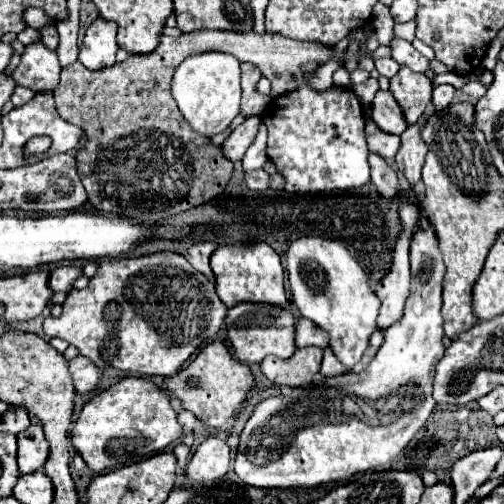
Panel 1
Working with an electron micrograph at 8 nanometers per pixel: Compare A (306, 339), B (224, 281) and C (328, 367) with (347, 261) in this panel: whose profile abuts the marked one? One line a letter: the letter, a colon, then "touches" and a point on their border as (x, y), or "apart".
A: touches (318, 326)
B: touches (285, 275)
C: touches (337, 358)

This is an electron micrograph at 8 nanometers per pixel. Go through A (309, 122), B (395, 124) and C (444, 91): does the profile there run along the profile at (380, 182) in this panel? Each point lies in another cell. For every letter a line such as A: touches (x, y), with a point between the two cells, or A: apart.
A: touches (369, 166)
B: apart
C: apart

